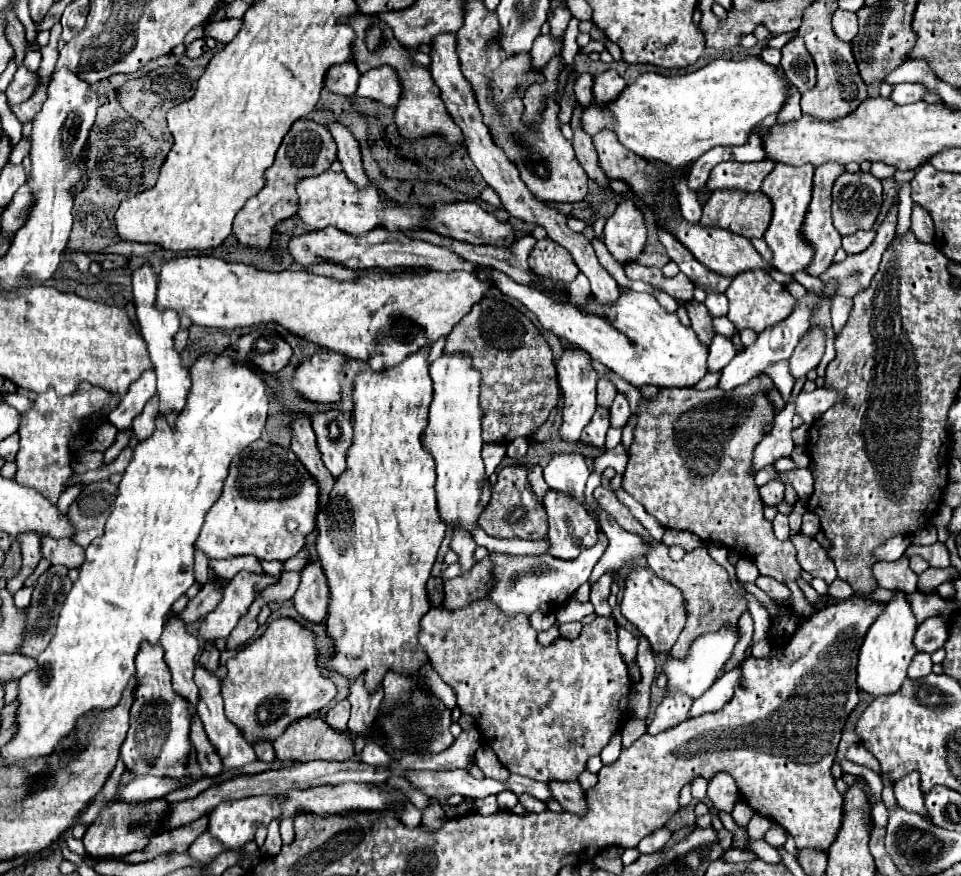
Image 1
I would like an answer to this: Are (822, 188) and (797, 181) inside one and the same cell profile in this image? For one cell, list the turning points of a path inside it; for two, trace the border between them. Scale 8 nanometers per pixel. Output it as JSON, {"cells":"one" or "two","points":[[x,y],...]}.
{"cells":"two","points":[[808,267],[808,264],[812,261],[814,251],[812,245],[803,239],[803,223],[804,216],[808,211],[808,204],[811,200],[815,167]]}

